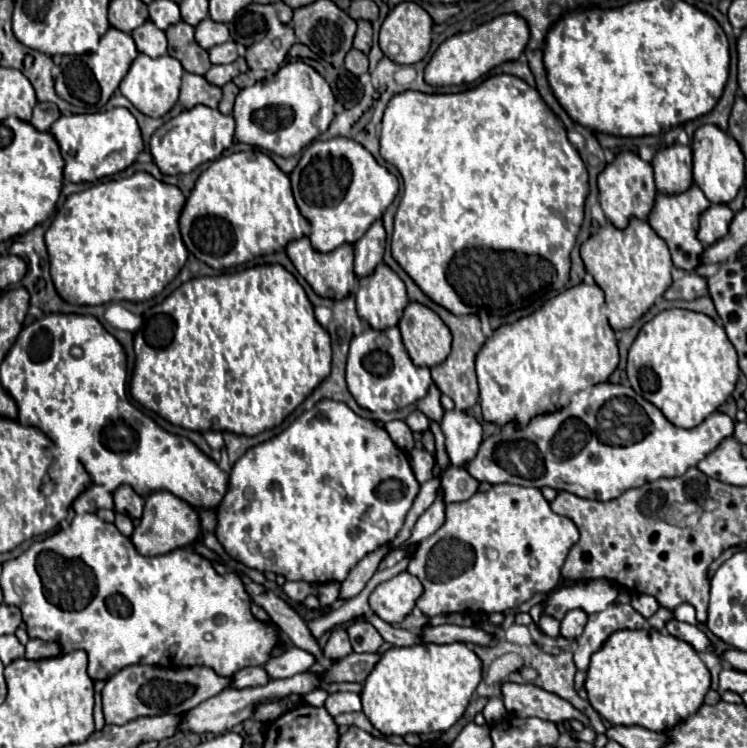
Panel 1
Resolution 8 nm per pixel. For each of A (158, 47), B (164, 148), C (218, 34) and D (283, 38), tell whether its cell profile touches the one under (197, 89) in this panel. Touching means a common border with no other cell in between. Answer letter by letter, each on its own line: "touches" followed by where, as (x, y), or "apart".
A: apart
B: touches (202, 104)
C: apart
D: apart

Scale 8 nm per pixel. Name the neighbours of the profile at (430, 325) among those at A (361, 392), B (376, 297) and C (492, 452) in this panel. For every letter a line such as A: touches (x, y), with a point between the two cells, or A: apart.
A: touches (407, 352)
B: touches (402, 313)
C: apart

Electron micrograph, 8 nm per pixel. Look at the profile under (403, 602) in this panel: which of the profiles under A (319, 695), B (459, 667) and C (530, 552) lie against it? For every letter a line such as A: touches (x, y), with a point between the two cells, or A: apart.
A: apart
B: apart
C: touches (420, 582)

